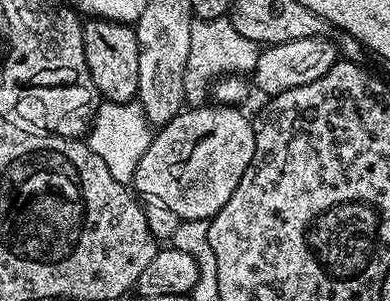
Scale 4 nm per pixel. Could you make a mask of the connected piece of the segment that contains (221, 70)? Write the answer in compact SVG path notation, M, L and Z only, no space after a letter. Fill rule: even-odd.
M220 16L214 19L195 18L190 31L190 52L186 63L184 82L185 102L189 106L201 106L213 81L230 75L248 75L257 67L260 55L259 44L234 29L231 18Z

